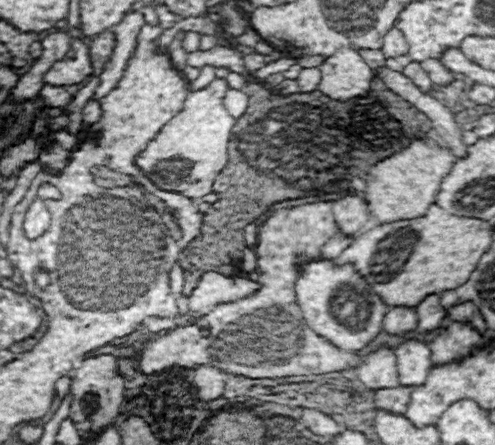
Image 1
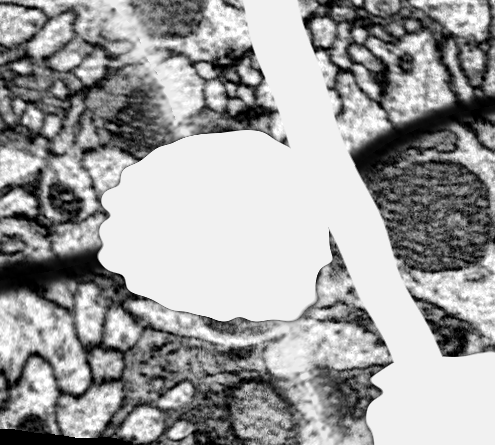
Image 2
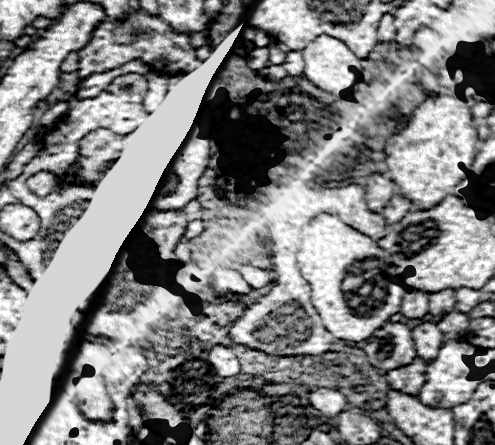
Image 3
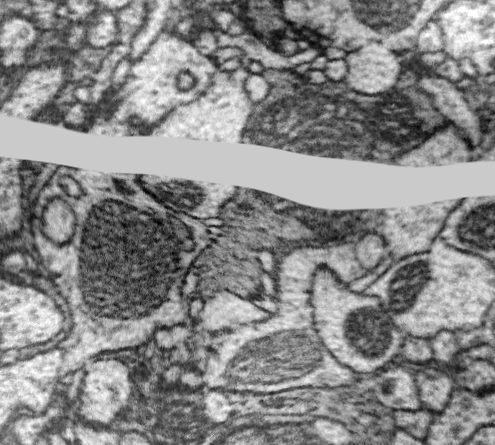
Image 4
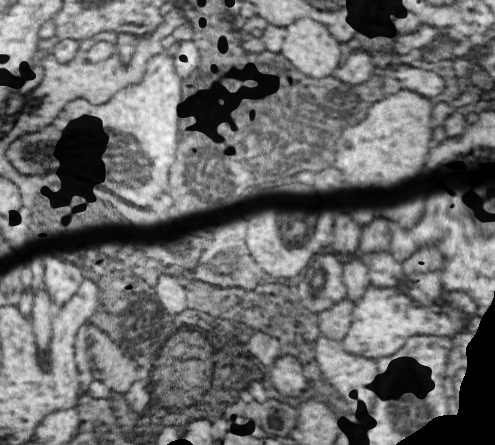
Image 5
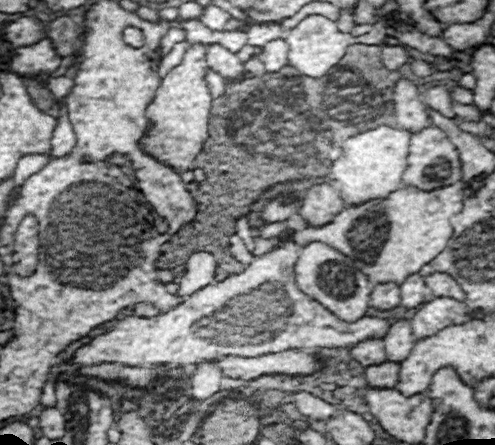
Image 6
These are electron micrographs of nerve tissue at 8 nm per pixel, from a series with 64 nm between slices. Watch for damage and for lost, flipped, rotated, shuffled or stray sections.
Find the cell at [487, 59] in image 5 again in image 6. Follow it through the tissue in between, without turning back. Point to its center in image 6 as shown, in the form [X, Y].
[464, 6]

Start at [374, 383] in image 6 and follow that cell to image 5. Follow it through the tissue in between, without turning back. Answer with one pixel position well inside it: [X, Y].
[335, 325]

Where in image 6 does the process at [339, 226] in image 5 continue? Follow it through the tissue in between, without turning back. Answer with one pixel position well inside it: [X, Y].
[386, 297]

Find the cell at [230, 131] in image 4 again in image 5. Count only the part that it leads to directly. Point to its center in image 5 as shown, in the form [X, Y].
[152, 114]

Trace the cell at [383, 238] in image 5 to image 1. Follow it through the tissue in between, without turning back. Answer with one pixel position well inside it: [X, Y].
[430, 315]

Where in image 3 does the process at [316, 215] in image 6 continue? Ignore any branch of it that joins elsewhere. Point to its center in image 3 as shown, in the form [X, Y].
[379, 190]

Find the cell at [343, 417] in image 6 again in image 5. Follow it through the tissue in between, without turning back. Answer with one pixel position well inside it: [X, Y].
[287, 376]

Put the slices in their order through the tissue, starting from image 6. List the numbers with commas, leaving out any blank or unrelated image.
6, 2, 1, 4, 3, 5

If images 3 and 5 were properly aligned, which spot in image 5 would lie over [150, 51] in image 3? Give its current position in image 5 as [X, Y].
[119, 10]

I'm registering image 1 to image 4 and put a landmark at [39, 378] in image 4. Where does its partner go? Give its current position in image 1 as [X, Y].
[33, 380]

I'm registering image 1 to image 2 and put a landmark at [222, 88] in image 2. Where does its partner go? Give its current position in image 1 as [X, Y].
[300, 77]

